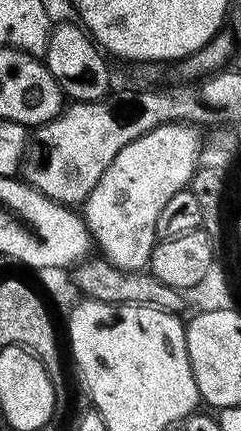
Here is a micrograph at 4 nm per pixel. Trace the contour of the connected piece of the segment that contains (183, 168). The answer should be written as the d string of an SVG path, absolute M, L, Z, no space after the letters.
M170 122L164 126L153 127L123 148L109 164L96 187L88 194L81 206L81 215L87 224L94 245L119 270L146 271L151 261L151 253L157 241L156 226L165 204L169 203L175 193L188 189L189 181L200 165L200 151L204 139L199 138L200 127L183 122Z

